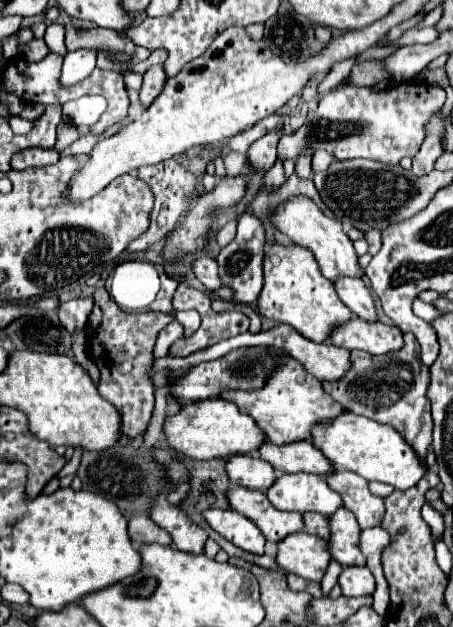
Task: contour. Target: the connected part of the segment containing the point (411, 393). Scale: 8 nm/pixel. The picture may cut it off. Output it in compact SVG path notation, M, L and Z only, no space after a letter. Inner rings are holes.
M404 333L404 349L372 357L362 351L350 351L352 367L340 381L322 381L322 389L332 395L346 411L392 425L416 451L420 461L432 445L432 417L426 389L430 385L428 367L420 361L420 347L412 333Z

